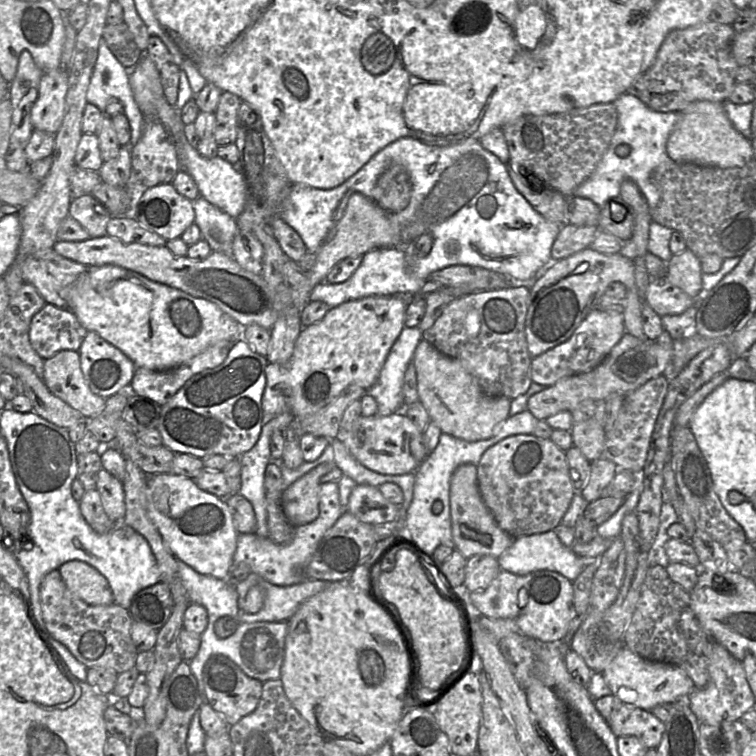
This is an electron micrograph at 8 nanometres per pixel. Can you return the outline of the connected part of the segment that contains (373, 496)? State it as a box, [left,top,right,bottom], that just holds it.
[347,484,399,525]

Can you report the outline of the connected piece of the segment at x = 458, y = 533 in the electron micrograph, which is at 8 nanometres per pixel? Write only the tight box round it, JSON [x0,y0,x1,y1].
[450,463,514,559]

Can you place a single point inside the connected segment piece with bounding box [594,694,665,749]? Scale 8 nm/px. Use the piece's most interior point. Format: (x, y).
(624, 719)

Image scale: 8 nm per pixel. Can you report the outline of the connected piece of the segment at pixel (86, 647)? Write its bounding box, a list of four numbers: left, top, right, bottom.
[39,571,139,674]

